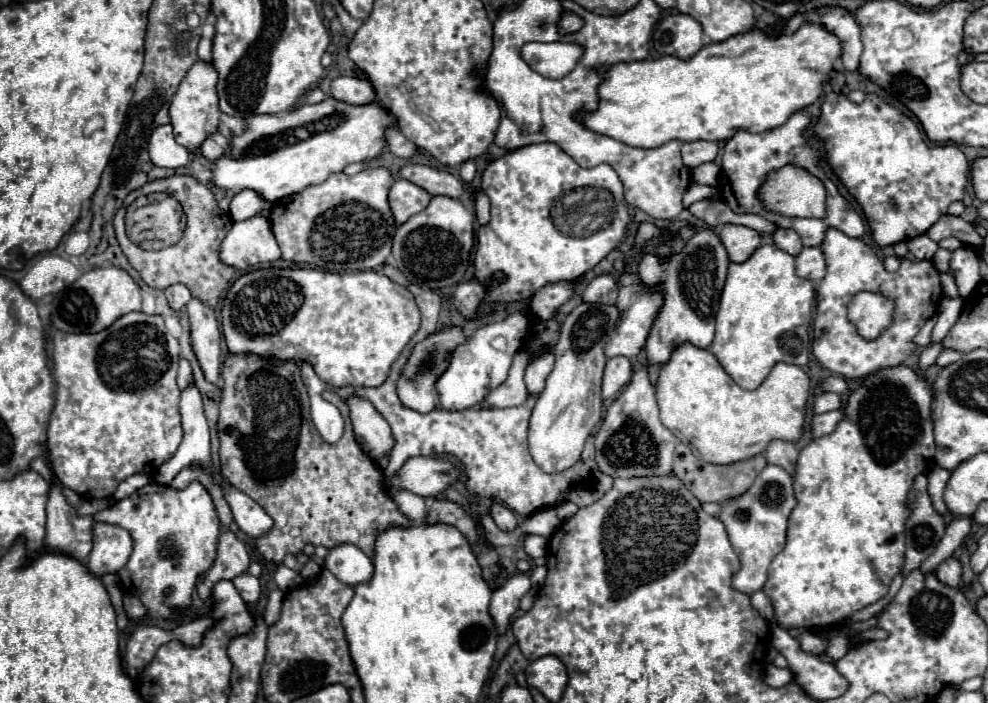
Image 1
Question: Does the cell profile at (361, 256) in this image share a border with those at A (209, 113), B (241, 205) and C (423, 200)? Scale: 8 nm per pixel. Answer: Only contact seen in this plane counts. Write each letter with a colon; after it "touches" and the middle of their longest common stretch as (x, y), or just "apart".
A: apart
B: touches (270, 210)
C: touches (389, 204)

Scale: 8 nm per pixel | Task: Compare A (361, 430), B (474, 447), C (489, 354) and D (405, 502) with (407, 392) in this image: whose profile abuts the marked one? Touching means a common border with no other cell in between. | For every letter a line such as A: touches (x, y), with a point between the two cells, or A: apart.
A: apart
B: touches (401, 400)
C: touches (445, 369)
D: apart

